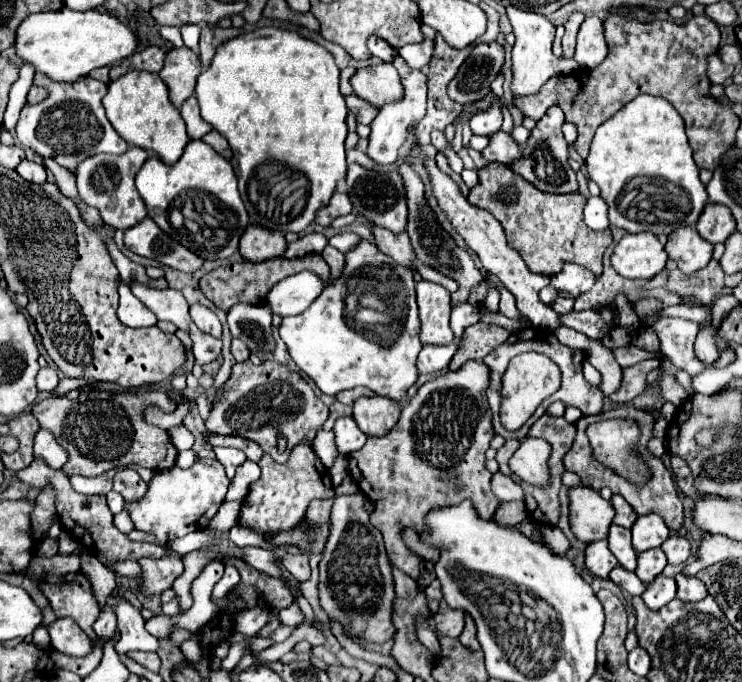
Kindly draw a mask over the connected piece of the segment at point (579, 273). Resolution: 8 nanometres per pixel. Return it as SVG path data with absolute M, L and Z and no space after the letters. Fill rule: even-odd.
M567 262L559 274L551 278L551 286L563 298L579 298L595 284L595 276L587 272L587 268Z

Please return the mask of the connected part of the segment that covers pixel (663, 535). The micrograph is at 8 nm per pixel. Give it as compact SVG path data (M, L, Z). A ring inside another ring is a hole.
M655 514L639 516L637 522L631 526L631 532L633 532L633 548L637 552L657 548L669 538L667 524L663 522L661 516Z

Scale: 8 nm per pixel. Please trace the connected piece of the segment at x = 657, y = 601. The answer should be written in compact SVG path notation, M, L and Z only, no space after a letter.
M659 574L653 582L647 584L647 590L643 592L643 600L651 610L659 610L665 604L669 604L677 594L677 586L673 578L667 578L663 574Z

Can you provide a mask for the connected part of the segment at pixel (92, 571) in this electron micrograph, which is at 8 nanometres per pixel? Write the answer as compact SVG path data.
M83 552L81 554L81 572L87 572L87 576L91 576L91 584L95 588L95 596L99 600L99 604L103 606L107 596L111 596L115 592L115 574L111 570L107 570L95 554L91 552Z

